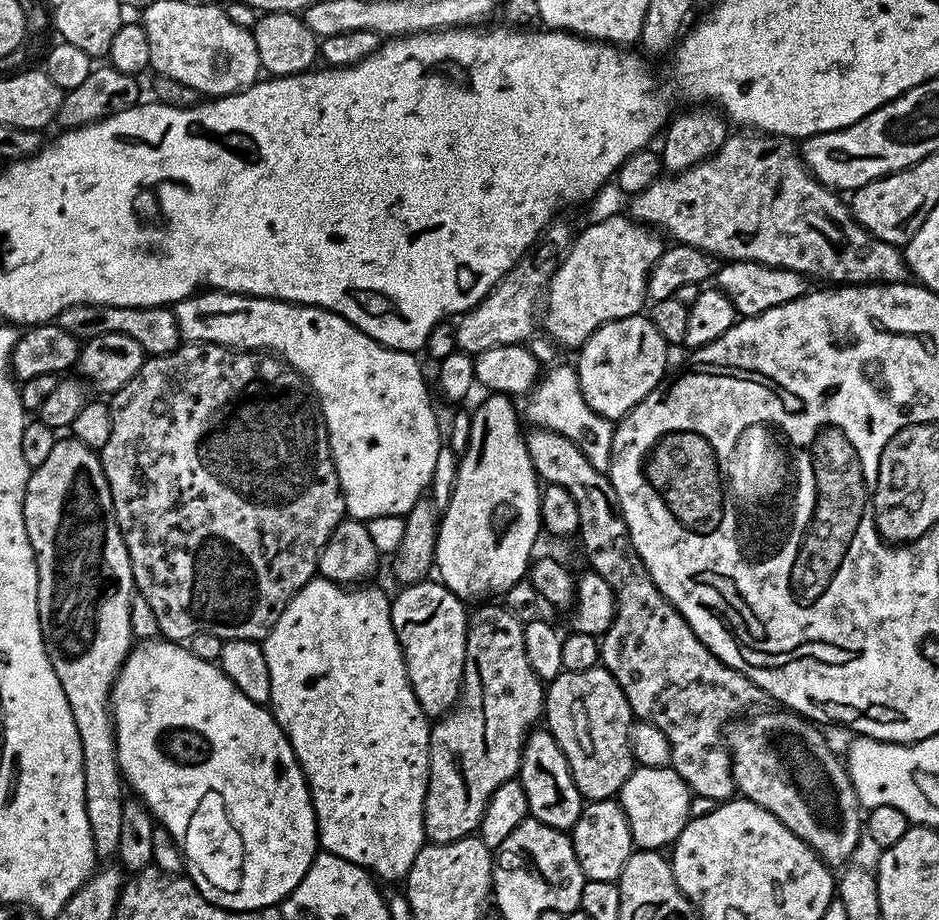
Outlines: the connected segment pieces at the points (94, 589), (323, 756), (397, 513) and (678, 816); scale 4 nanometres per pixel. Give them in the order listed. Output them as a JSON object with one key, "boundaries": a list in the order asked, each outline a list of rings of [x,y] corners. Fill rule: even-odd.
{"boundaries":[[[[57,439],[46,462],[31,469],[24,499],[24,521],[38,570],[38,618],[42,638],[48,651],[50,666],[54,666],[54,674],[58,674],[58,682],[62,682],[66,702],[74,714],[74,726],[78,726],[78,738],[82,742],[86,822],[90,822],[90,834],[97,857],[112,858],[116,854],[122,827],[126,785],[124,777],[120,775],[120,763],[116,757],[116,725],[112,722],[110,697],[112,683],[120,673],[124,659],[134,647],[134,585],[130,554],[116,521],[110,486],[106,482],[97,449],[88,448],[78,439],[67,439]]],[[[313,578],[309,584],[302,586],[302,590],[292,595],[292,601],[284,607],[278,622],[274,622],[270,634],[262,642],[262,647],[266,654],[266,666],[270,666],[270,711],[286,734],[296,760],[304,771],[304,779],[308,782],[312,809],[316,812],[316,839],[319,847],[338,858],[346,858],[346,862],[354,862],[360,868],[365,868],[369,874],[381,881],[384,879],[400,882],[405,879],[414,858],[417,858],[420,848],[426,843],[424,799],[428,785],[430,717],[422,710],[418,698],[414,698],[414,690],[406,674],[404,655],[392,625],[392,601],[389,593],[384,593],[380,588],[364,587],[368,586],[345,586],[332,580]]],[[[200,290],[195,294],[186,297],[185,300],[178,300],[174,305],[176,313],[176,321],[180,327],[180,335],[185,341],[194,344],[220,344],[223,348],[235,348],[237,350],[259,350],[264,354],[275,354],[279,359],[283,360],[293,372],[299,374],[306,381],[309,389],[314,393],[317,400],[320,401],[320,411],[324,414],[324,425],[328,427],[328,445],[332,451],[332,461],[336,463],[336,473],[340,479],[340,489],[344,492],[344,510],[345,513],[353,520],[363,520],[367,522],[368,533],[370,539],[374,541],[374,546],[381,554],[391,554],[398,550],[398,545],[402,543],[402,533],[404,531],[404,516],[412,509],[414,502],[418,502],[429,491],[432,483],[432,475],[434,474],[434,462],[438,462],[438,454],[442,447],[442,428],[436,425],[436,412],[432,409],[432,400],[428,397],[428,384],[424,381],[424,372],[420,369],[420,364],[416,361],[417,357],[411,352],[399,352],[393,348],[387,348],[379,344],[374,338],[370,338],[361,328],[355,328],[346,318],[342,318],[337,312],[332,312],[328,308],[315,308],[313,304],[289,304],[287,300],[272,300],[269,296],[243,296],[240,292],[217,292],[215,290]]],[[[670,766],[633,767],[630,778],[626,778],[618,793],[618,803],[628,819],[633,845],[640,850],[664,850],[675,844],[689,822],[692,800],[694,796],[688,791],[686,782],[682,782]]]]}

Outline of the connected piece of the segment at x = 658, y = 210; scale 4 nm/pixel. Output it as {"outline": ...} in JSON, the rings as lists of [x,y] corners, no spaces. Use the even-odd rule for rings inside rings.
{"outline":[[[744,134],[748,136],[729,135],[728,141],[721,146],[709,160],[704,160],[694,167],[688,168],[685,172],[661,175],[659,180],[655,180],[649,188],[642,190],[637,196],[631,197],[630,215],[633,220],[639,220],[641,224],[651,226],[659,230],[665,237],[673,236],[671,239],[677,244],[694,246],[703,252],[709,252],[711,256],[719,258],[721,261],[729,260],[749,260],[765,264],[771,268],[785,268],[791,272],[802,274],[806,278],[817,276],[820,280],[828,280],[832,286],[855,286],[858,284],[899,284],[909,279],[908,263],[904,260],[903,251],[897,245],[890,242],[882,242],[878,238],[871,236],[867,230],[858,223],[852,216],[852,209],[847,203],[839,200],[837,193],[833,189],[827,188],[825,184],[820,184],[804,165],[804,159],[800,156],[799,147],[787,136],[770,136],[767,134]]]}

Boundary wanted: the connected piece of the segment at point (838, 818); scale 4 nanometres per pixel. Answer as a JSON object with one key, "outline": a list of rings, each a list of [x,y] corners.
{"outline":[[[791,710],[779,711],[758,712],[729,727],[726,743],[732,756],[732,777],[737,791],[745,799],[770,810],[788,830],[810,845],[829,867],[843,867],[862,840],[862,809],[848,769],[815,723]]]}

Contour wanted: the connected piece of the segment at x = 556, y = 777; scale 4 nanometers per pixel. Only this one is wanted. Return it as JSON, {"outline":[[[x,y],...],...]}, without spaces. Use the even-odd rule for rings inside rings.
{"outline":[[[536,726],[524,737],[524,749],[520,759],[518,779],[526,790],[529,817],[559,832],[568,832],[578,822],[585,806],[585,799],[580,795],[578,786],[570,774],[570,762],[558,746],[558,742],[547,727]]]}

